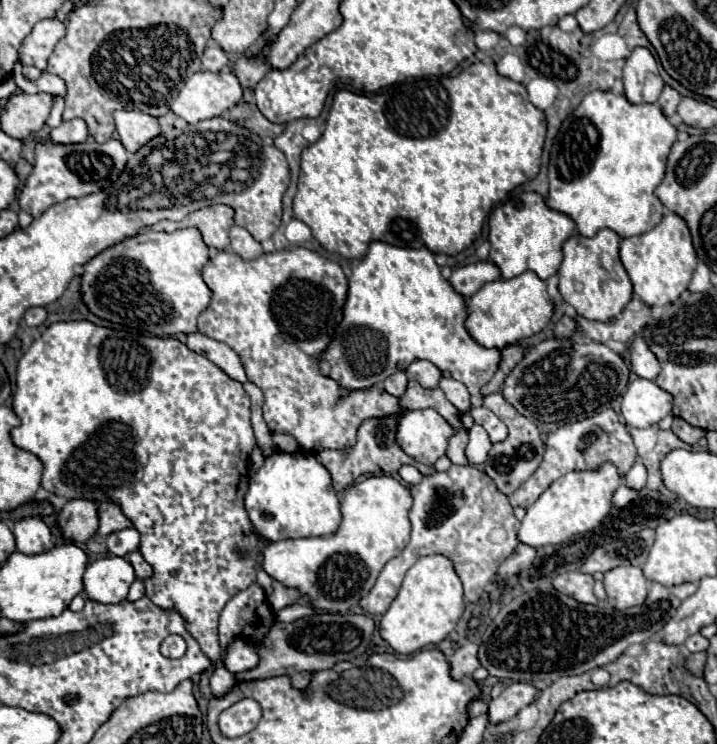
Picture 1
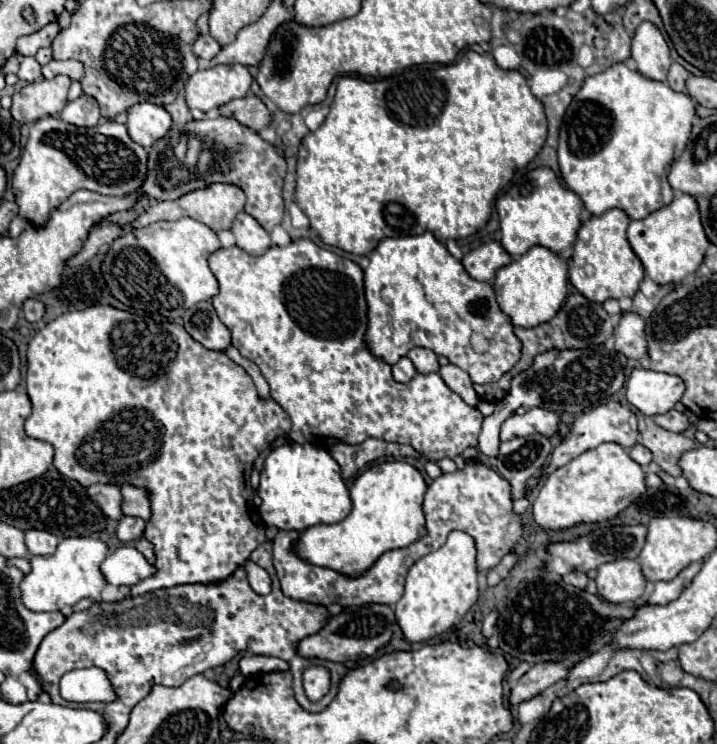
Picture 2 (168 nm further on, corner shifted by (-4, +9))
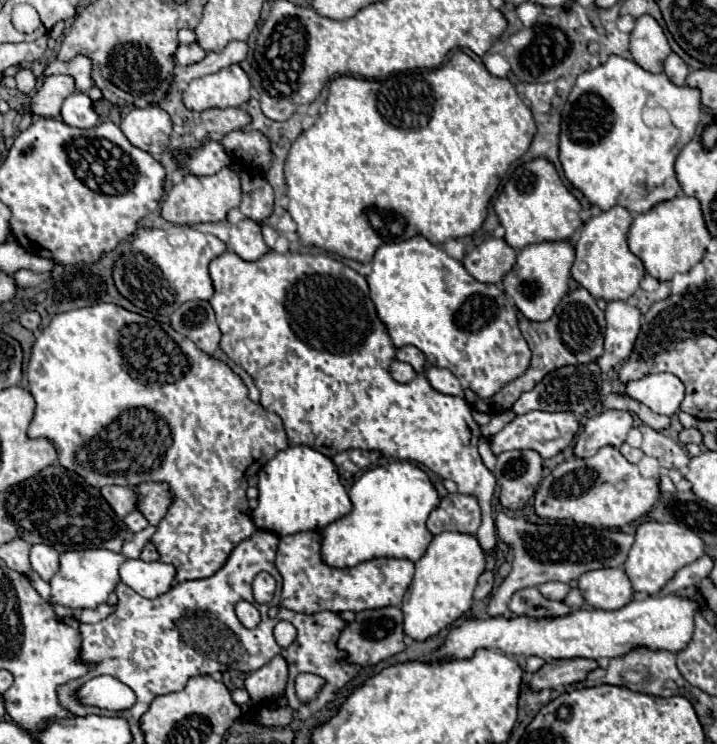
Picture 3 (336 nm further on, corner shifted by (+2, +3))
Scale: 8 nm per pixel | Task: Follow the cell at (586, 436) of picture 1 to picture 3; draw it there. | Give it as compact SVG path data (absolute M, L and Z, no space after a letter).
M605 410L597 416L591 416L583 430L577 434L575 456L587 458L595 456L595 452L603 446L619 448L629 430L633 428L633 416L625 410Z

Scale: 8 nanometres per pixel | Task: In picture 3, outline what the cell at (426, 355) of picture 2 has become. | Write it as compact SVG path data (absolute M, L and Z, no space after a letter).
M415 346L399 348L399 350L397 350L397 360L411 364L411 366L413 366L413 370L415 370L417 374L423 374L423 372L425 372L425 362L427 362L427 360L425 360L423 352L421 352L421 350L417 350Z

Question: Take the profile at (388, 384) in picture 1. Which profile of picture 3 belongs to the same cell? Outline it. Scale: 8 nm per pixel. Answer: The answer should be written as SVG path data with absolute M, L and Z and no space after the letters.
M393 360L391 362L391 376L393 376L393 380L395 382L411 382L417 374L415 374L415 370L409 366L409 364L405 364L405 362L399 362L399 360Z

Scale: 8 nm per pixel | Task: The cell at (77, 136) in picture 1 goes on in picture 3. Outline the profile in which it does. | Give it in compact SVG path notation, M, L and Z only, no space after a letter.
M71 94L61 108L61 118L73 128L93 128L97 124L97 112L87 94Z

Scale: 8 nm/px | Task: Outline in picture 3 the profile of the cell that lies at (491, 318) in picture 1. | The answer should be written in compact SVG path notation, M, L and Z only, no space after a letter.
M541 242L529 244L517 254L515 266L503 278L503 290L513 298L517 310L533 322L545 322L553 316L555 306L567 292L569 270L573 264L575 252L569 242Z

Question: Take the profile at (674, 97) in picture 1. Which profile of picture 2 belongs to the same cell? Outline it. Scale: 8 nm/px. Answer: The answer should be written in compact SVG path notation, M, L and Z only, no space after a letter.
M673 62L671 68L669 68L669 74L667 74L667 84L673 88L673 90L685 90L685 80L687 80L689 72L679 64L679 62Z

